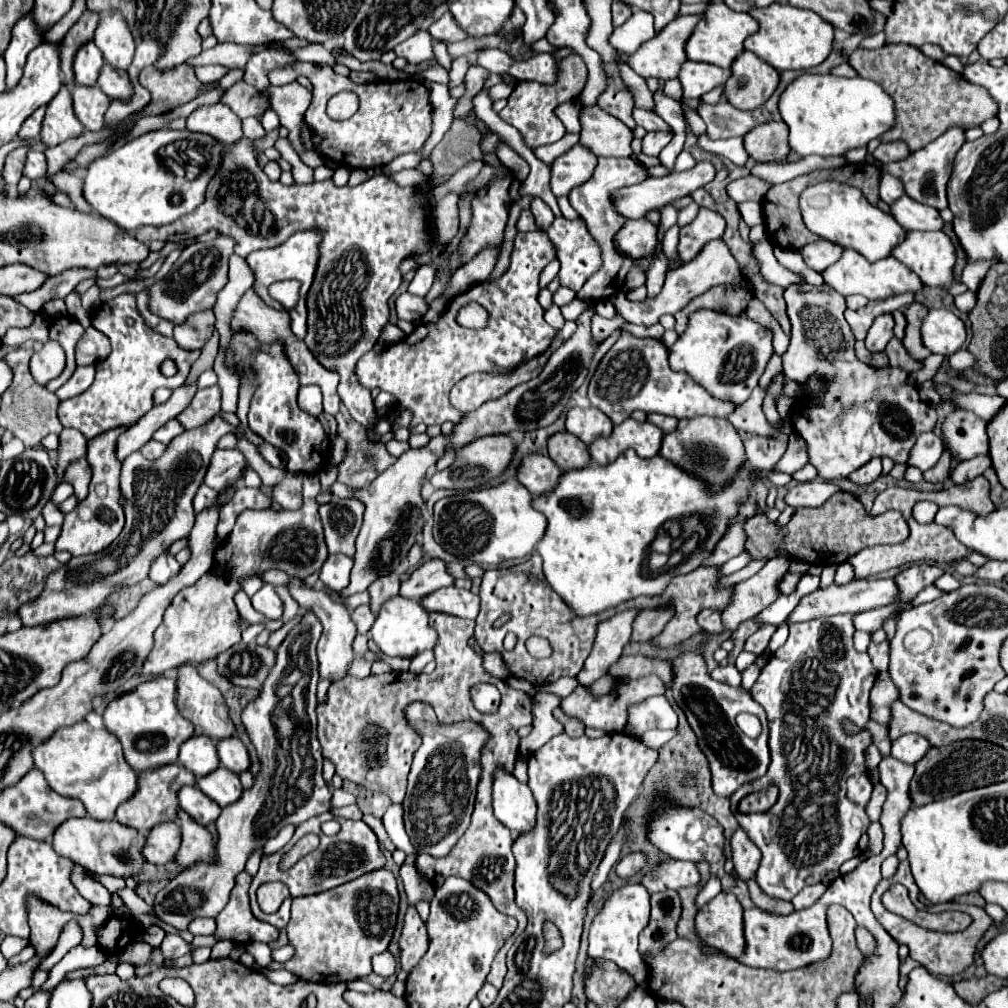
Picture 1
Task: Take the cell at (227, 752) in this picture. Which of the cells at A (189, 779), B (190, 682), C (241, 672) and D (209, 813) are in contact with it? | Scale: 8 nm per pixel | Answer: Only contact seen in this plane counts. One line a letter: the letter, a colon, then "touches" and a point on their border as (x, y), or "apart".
A: apart
B: touches (226, 737)
C: apart
D: apart

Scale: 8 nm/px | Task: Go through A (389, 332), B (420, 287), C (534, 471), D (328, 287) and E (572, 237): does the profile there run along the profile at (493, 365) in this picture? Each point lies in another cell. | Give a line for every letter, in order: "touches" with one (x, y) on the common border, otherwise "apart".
A: touches (392, 343)
B: apart
C: apart
D: touches (357, 364)
E: touches (552, 243)

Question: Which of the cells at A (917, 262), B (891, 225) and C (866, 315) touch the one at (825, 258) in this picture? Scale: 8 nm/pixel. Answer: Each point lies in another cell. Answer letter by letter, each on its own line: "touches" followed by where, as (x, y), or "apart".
A: apart
B: touches (833, 242)
C: apart

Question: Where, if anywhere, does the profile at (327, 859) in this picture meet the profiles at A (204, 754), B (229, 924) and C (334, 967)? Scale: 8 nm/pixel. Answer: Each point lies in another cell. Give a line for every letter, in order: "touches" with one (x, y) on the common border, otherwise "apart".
A: apart
B: touches (253, 913)
C: touches (329, 889)

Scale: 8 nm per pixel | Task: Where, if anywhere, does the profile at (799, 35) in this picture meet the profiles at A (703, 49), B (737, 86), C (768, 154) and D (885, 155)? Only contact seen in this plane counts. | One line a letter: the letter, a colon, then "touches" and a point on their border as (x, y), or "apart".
A: touches (752, 33)
B: touches (762, 60)
C: apart
D: apart

